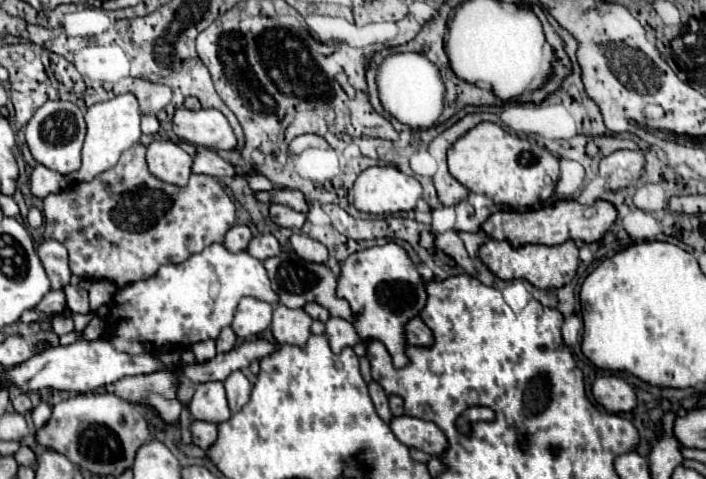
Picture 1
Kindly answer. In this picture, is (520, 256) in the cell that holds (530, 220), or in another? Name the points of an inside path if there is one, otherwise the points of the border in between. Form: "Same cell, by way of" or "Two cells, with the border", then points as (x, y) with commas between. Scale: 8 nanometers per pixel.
Two cells, with the border (488, 238), (509, 241), (513, 247), (522, 247), (528, 244), (553, 246), (564, 243), (569, 239), (579, 244)

